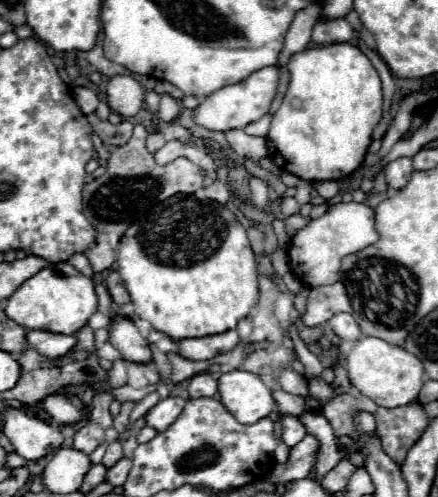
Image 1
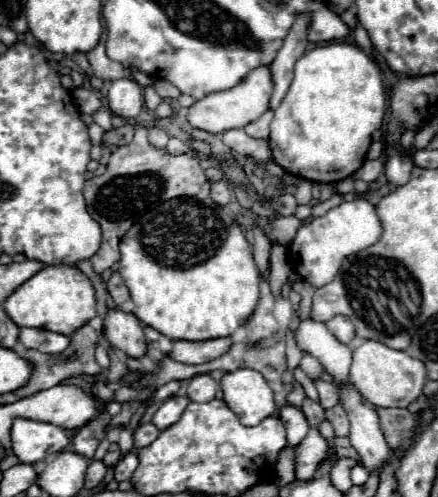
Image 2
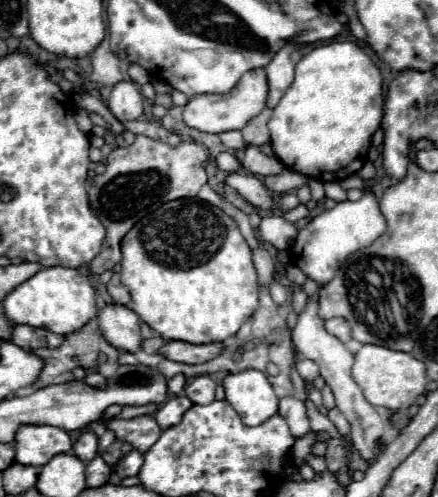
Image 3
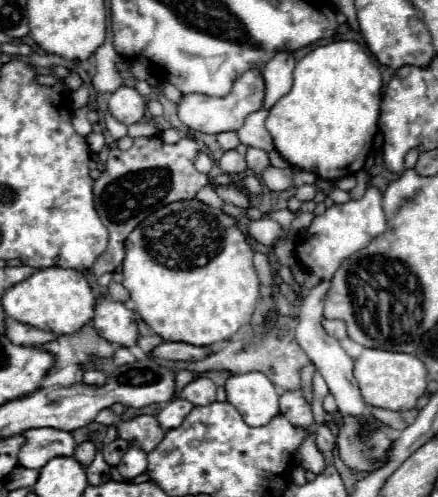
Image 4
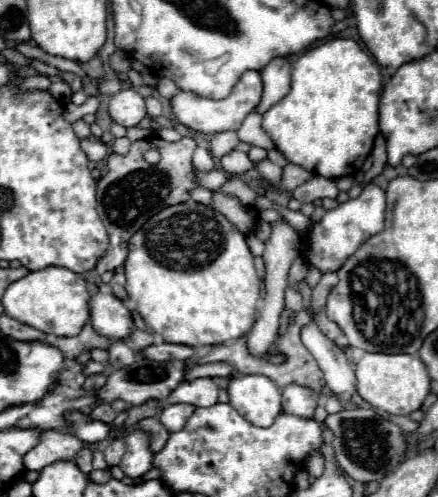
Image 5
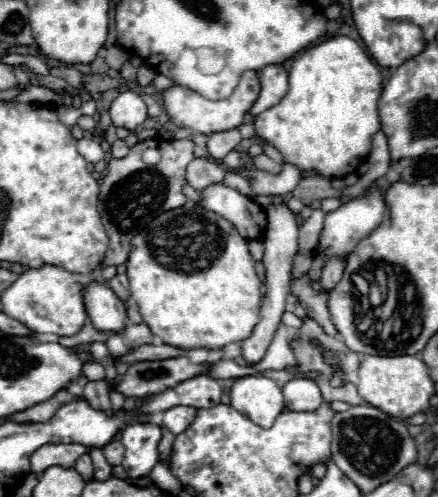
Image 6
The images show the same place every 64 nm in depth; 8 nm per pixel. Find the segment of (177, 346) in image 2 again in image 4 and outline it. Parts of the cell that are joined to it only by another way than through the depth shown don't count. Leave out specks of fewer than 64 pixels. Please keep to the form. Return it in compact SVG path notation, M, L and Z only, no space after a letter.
M162 342L158 348L154 348L152 356L156 358L164 358L164 360L202 360L204 356L208 356L208 348L206 346L192 346L186 342Z

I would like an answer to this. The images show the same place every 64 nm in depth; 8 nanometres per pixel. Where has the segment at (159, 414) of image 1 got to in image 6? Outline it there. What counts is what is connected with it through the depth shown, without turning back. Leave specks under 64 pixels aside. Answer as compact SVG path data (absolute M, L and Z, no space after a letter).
M176 406L176 408L170 408L168 412L164 412L162 426L168 428L172 434L180 434L192 424L194 416L196 416L196 408L192 408L192 406Z

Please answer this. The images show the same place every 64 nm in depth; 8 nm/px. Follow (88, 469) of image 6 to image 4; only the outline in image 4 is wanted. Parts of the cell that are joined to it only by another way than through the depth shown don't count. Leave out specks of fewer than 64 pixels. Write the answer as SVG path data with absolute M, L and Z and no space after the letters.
M84 440L82 444L76 446L76 452L74 452L74 458L84 466L88 468L90 462L94 460L94 454L96 454L96 444L92 440Z

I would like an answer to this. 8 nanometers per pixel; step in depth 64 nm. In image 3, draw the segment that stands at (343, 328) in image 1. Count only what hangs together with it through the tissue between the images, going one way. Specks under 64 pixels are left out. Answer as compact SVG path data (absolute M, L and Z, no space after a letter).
M342 318L342 320L332 320L332 322L326 322L324 324L324 328L332 334L332 336L336 336L338 340L342 340L342 342L348 342L352 336L350 336L350 324Z

